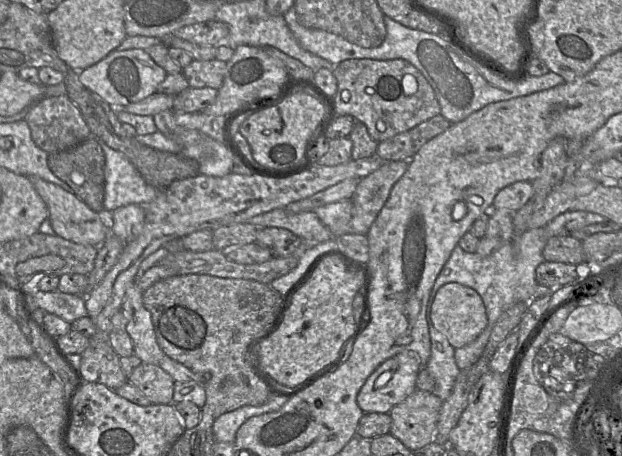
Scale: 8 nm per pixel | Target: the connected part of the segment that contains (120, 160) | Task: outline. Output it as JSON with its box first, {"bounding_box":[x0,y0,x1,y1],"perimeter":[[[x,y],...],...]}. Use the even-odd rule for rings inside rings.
{"bounding_box":[99,143,159,219],"perimeter":[[[99,143],[105,155],[104,219],[122,206],[152,202],[159,189],[149,185],[123,153]]]}

